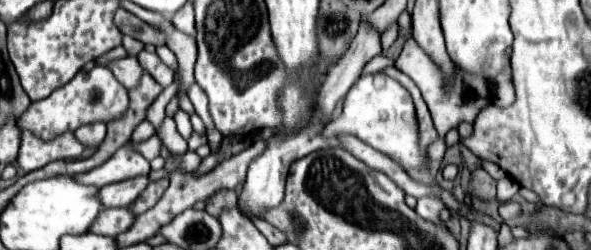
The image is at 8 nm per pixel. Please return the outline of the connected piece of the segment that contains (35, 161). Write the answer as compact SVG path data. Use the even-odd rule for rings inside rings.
M21 130L21 144L17 166L25 172L39 170L41 166L55 160L75 160L81 158L85 146L73 136L73 132L65 132L51 140L41 140L29 130Z

